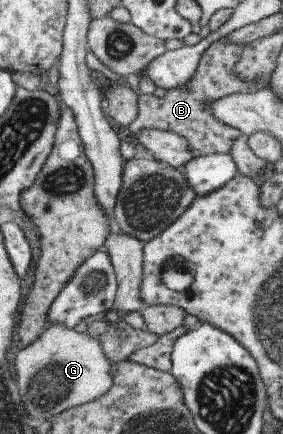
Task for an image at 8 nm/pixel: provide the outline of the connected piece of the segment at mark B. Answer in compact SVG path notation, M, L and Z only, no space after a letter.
M222 37L208 46L199 61L195 75L192 76L191 81L188 81L183 87L167 90L166 94L161 98L152 94L142 94L139 97L139 112L136 115L136 120L129 126L132 132L131 134L138 136L139 130L142 129L172 131L186 140L188 152L190 152L193 158L214 153L230 153L232 142L243 134L243 132L219 121L218 118L212 114L212 111L207 109L206 104L211 101L218 101L234 93L255 93L264 89L266 84L264 81L243 81L240 77L237 77L235 66L241 58L241 52L246 45L229 43L225 38L226 37Z

